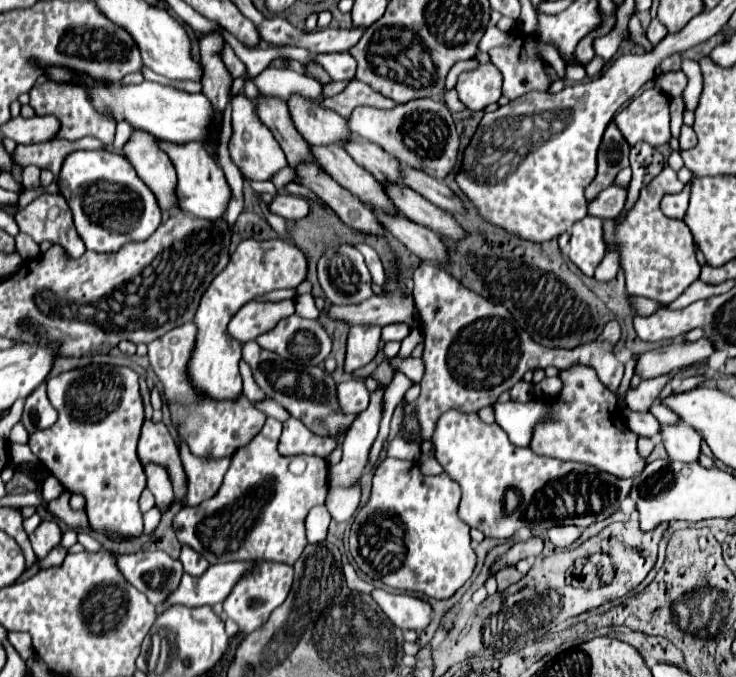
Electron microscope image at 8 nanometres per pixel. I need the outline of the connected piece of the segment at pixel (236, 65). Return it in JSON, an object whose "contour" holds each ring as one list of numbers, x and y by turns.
{"contour":[[228,43,224,45,224,63,228,65,228,71,232,73,234,79,240,77,240,75,244,73,244,65,242,65,242,61,234,55,234,51,232,51,232,47,230,47]]}

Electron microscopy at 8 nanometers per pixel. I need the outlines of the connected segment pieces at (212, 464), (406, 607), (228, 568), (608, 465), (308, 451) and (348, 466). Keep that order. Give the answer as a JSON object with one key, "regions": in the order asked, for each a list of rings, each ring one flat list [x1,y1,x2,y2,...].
{"regions":[[[178,437,180,443,180,457,184,471,188,475,188,495,186,503,188,505,198,505,200,501,216,495,216,491,222,485,222,477,228,471,230,459,232,457,222,457,222,459,212,459,212,457,196,457,190,453,188,445,184,439]],[[376,587,372,591,372,597,380,605,380,609,388,615,388,619,394,621,394,625,400,629,422,631,430,623,432,607,430,607,430,603,426,603,418,597,394,595,394,593,388,593,380,587]],[[234,561,234,563,210,565,206,573,200,577,184,575,180,587,168,597,168,601,158,611,174,603,188,605,188,607,222,603,228,597,228,593,234,589,236,581,240,581,240,577,250,573,254,567,256,561]],[[576,365,564,373,560,373,560,379,564,381,564,389,558,397,550,399,552,401,552,421,548,423,542,423,536,427,534,431,534,437,532,437,532,443,530,443,530,449,538,455,546,455,546,457,556,457,560,461,576,461,576,463,588,463,588,465,594,465,596,469,600,471,606,471,614,477,620,477,620,479,630,479,634,475,640,473,640,469,644,469,646,465,646,459,638,455,636,451,636,433,632,433,622,417,620,417,620,409,616,405,616,395,612,391,608,391,600,379,596,377,596,373,590,369,590,367,582,367,582,365]],[[288,419,284,423,280,441,278,441,278,451,282,455,318,455,318,457,328,457,332,449,336,449,336,441,332,437,320,437,312,433,310,429,304,427,302,421,298,419]],[[384,389,372,393,370,407,358,415,344,439,344,457,338,465,330,467,330,485,356,485,368,463,370,447,378,435,378,425,382,419,382,395]]]}

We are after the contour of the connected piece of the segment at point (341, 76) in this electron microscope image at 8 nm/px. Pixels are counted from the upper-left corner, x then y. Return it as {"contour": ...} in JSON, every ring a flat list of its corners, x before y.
{"contour":[[344,51,344,53,324,53,324,55,318,55,316,61,332,77,332,81,352,79,354,73,356,73,356,59,348,51]]}

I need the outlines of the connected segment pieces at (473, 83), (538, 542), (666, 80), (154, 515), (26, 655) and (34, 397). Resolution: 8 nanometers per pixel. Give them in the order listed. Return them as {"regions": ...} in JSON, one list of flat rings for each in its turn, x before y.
{"regions":[[[492,63,478,65,472,71,460,73,454,89,458,91,458,99,466,105,466,109,482,111,500,99,502,75]],[[530,537,528,541,520,541,516,545,512,545,512,549,500,557,494,565,494,573,506,565,516,565,520,559,534,559,536,555,540,555,544,549,544,539,542,537]],[[674,71,674,73,660,73,656,77,656,87,660,87,666,95,680,95,684,91,684,85,688,83,684,71]],[[152,507,150,511,144,513,144,535,152,535,154,529,160,523,160,511,156,507]],[[8,633,8,639,14,645,14,649,20,653,22,659,30,659,34,655,32,641,30,641,28,633]],[[44,383,26,397,20,423,26,427,28,433,34,433,38,429,52,427,56,421,56,415,58,415,56,409,50,405,46,397,46,383]]]}

